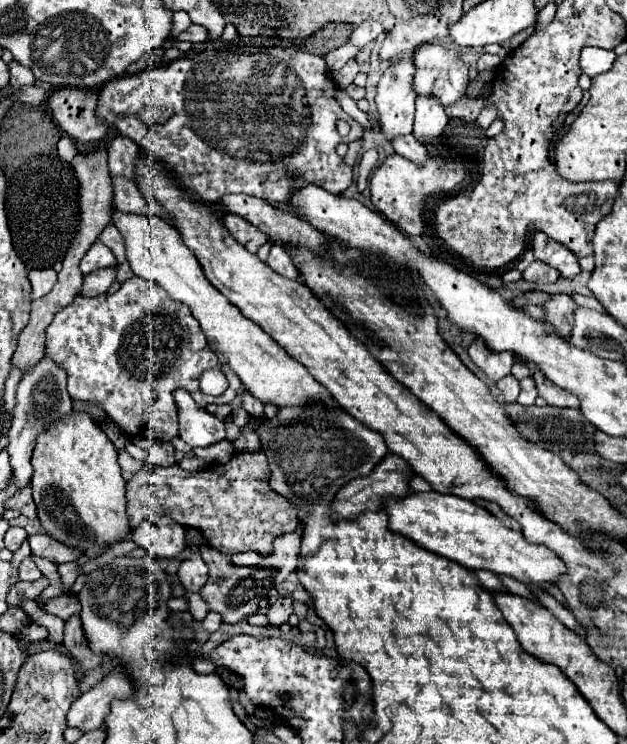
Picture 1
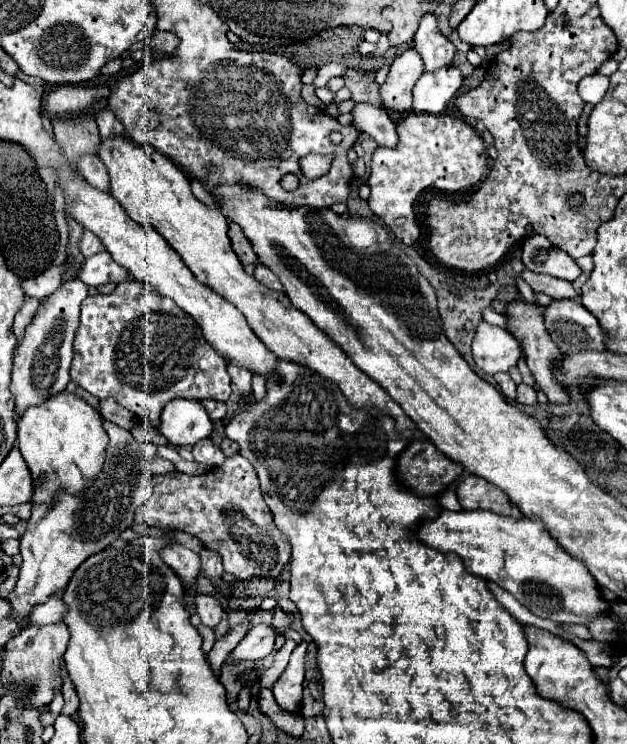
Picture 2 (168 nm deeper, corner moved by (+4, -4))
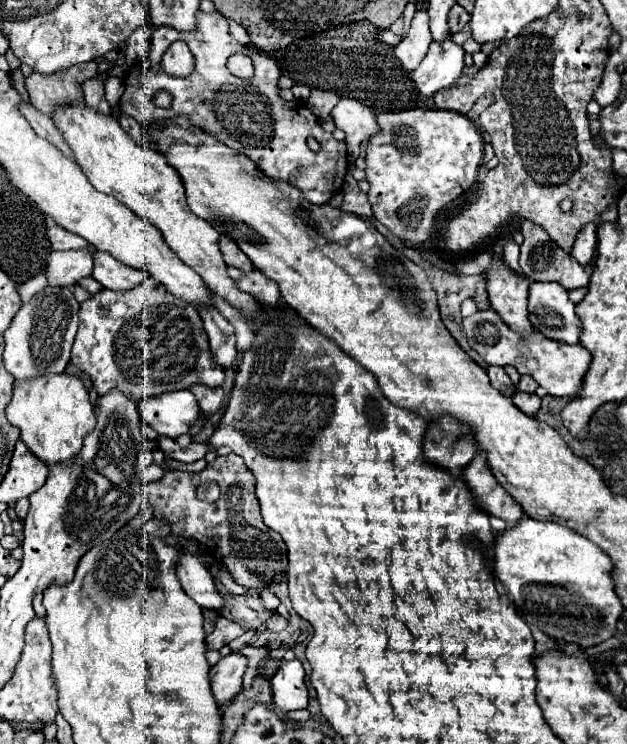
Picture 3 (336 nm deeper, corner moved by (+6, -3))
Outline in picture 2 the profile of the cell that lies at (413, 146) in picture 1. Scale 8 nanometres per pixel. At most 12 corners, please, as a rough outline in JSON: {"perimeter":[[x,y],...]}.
{"perimeter":[[355,103],[351,125],[383,147],[397,145],[395,123],[383,107]]}

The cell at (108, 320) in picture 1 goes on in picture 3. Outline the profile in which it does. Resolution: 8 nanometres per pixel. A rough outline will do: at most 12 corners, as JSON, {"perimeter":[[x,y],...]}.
{"perimeter":[[151,276],[81,304],[99,396],[219,388],[199,312]]}

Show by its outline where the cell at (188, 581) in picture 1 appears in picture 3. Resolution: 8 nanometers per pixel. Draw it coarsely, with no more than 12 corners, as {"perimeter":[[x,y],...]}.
{"perimeter":[[223,616],[213,622],[207,648],[219,650],[243,634],[243,626]]}

